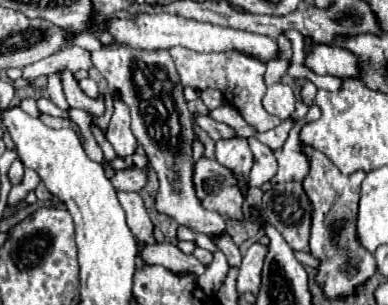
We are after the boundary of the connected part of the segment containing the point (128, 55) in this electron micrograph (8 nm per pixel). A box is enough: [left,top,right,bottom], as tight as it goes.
[92,44,226,236]

